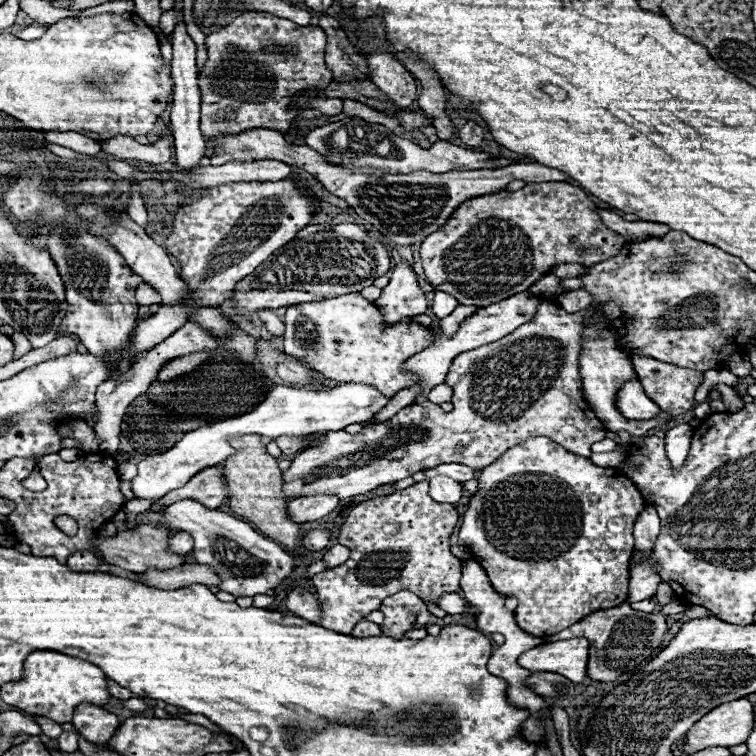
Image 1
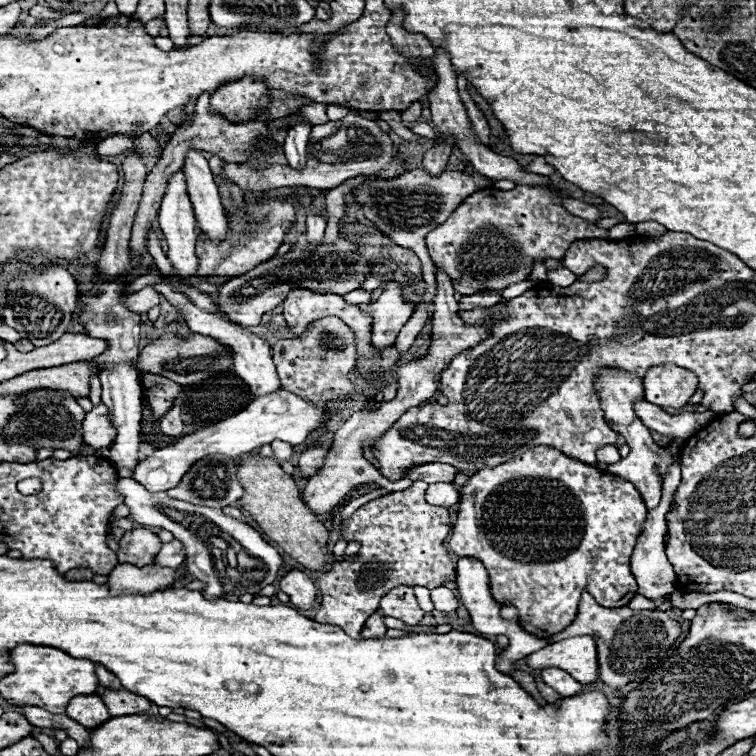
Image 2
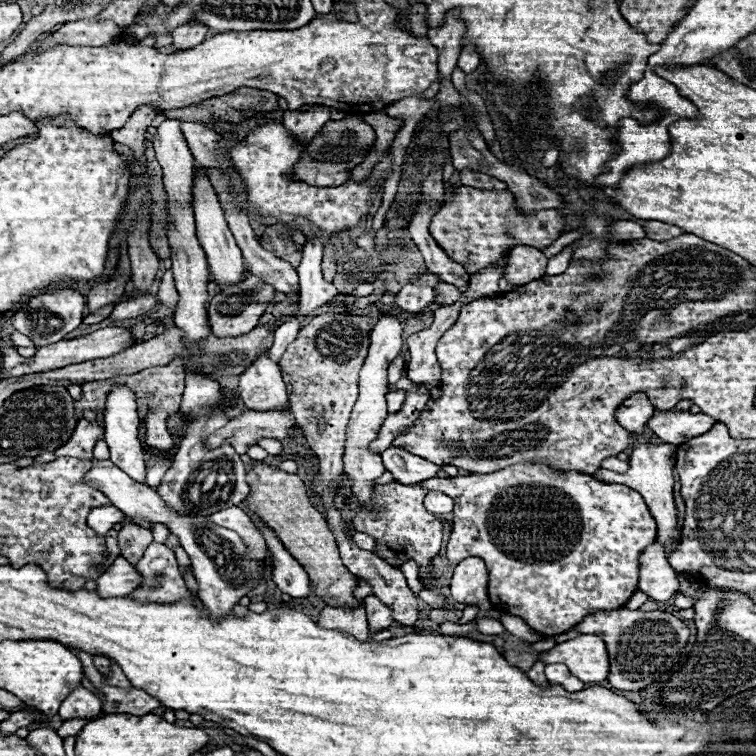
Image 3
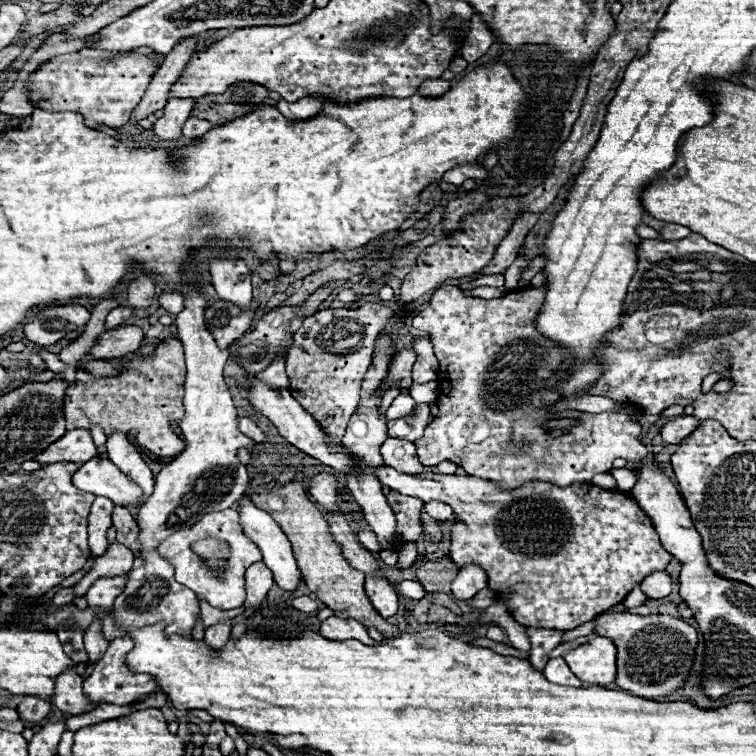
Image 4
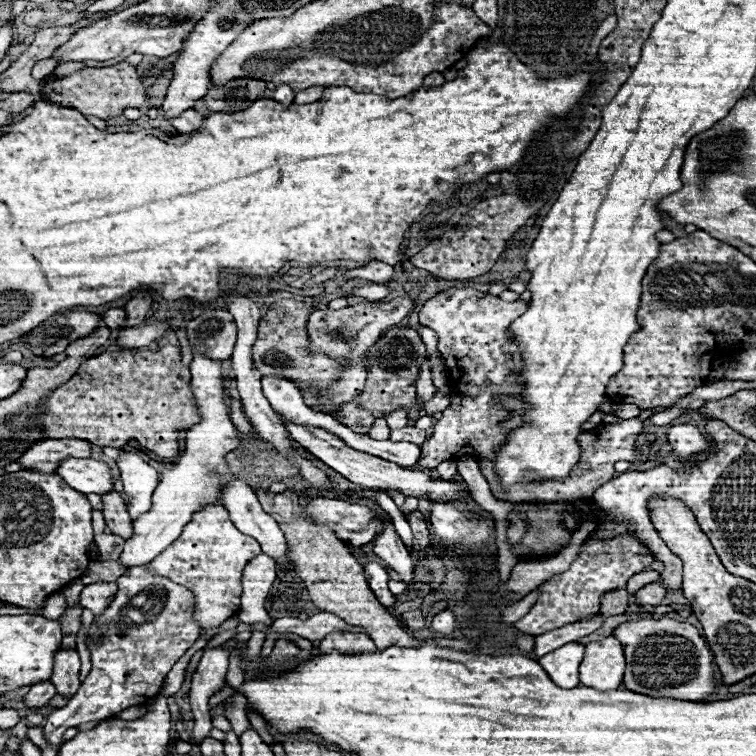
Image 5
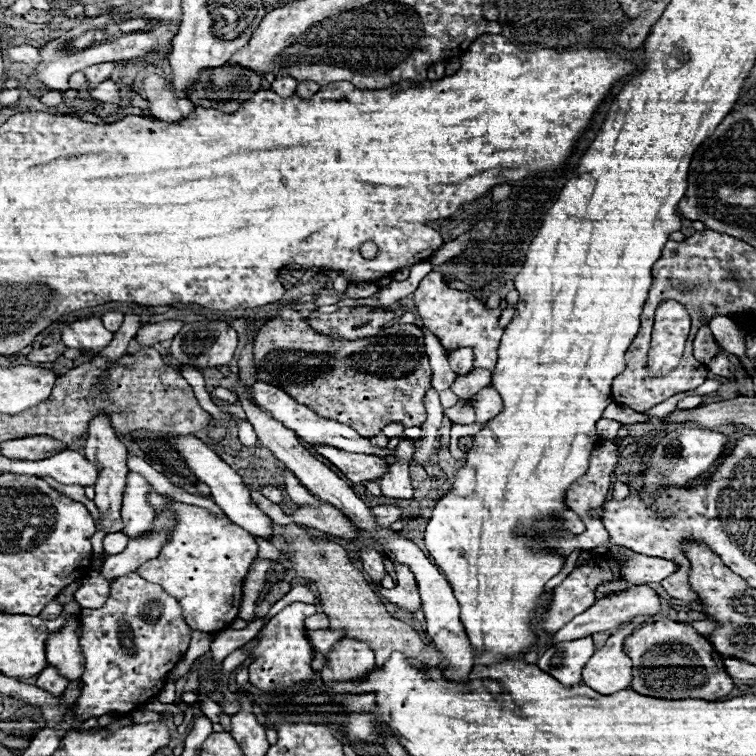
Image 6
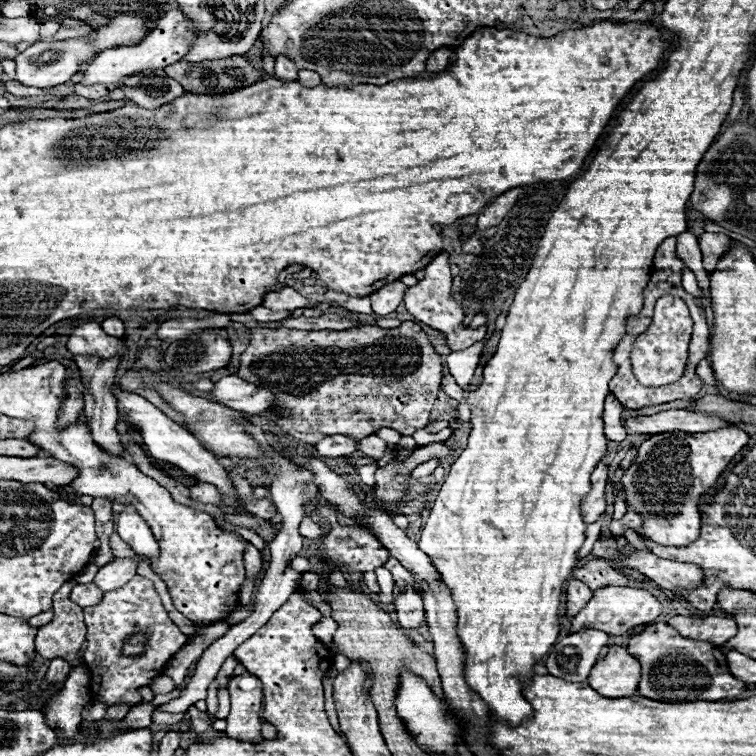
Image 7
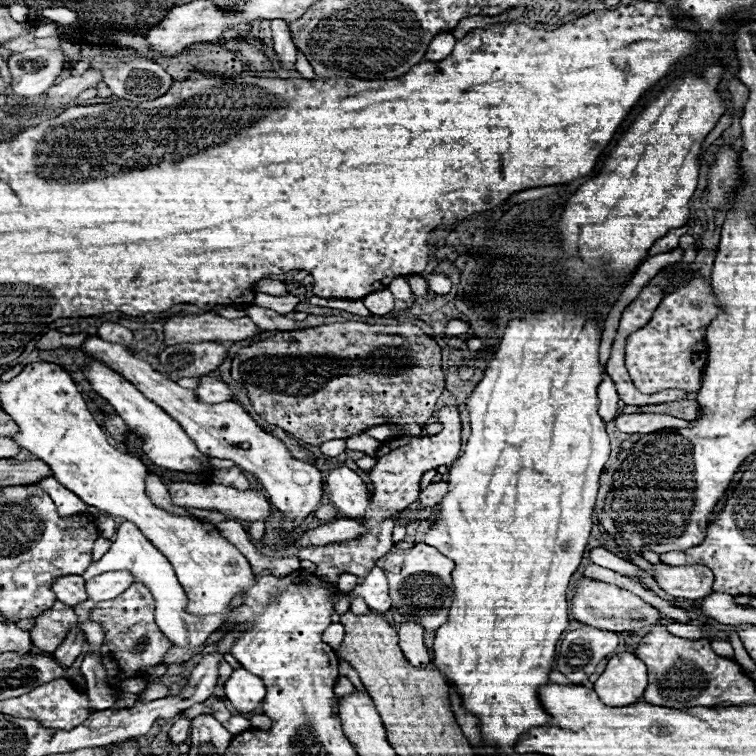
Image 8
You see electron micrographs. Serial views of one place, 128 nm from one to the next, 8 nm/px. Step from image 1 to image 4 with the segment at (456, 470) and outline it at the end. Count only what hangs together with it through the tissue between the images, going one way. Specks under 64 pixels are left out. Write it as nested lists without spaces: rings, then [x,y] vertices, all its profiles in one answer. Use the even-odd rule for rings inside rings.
[[[386,438],[386,442],[380,446],[380,454],[382,454],[386,466],[392,466],[404,474],[424,472],[424,466],[420,464],[420,460],[416,456],[416,446],[408,440]]]

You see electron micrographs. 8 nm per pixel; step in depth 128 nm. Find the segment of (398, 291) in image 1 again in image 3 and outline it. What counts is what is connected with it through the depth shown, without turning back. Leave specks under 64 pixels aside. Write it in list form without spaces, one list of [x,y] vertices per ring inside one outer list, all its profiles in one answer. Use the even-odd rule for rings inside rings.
[[[384,314],[374,330],[370,332],[370,352],[368,358],[360,370],[360,396],[354,404],[348,428],[346,428],[346,446],[344,446],[344,474],[350,478],[352,482],[352,492],[358,500],[360,506],[364,508],[374,508],[372,506],[372,494],[374,494],[374,486],[376,486],[376,478],[380,478],[386,470],[382,464],[380,454],[370,450],[370,442],[374,442],[378,438],[380,426],[384,424],[384,418],[388,416],[386,412],[386,392],[388,392],[388,366],[390,362],[400,354],[402,348],[402,322],[398,316],[394,314]]]

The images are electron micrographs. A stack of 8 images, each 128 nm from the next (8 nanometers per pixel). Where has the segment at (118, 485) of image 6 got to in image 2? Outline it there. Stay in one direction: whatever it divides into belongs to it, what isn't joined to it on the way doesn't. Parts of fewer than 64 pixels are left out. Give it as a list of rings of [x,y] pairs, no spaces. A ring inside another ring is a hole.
[[[136,528],[136,530],[128,530],[122,540],[120,540],[120,548],[118,548],[118,560],[120,562],[128,562],[134,564],[138,568],[152,564],[154,556],[158,554],[162,542],[158,540],[158,536],[146,528]]]

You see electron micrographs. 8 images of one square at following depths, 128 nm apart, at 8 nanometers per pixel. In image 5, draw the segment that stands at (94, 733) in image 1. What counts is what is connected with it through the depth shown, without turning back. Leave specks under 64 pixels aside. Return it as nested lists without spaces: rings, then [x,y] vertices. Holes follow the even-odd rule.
[[[60,648],[54,656],[54,670],[52,670],[52,678],[50,682],[56,686],[58,694],[62,696],[72,696],[76,694],[80,680],[78,680],[78,672],[80,672],[80,656],[76,652],[76,648]]]

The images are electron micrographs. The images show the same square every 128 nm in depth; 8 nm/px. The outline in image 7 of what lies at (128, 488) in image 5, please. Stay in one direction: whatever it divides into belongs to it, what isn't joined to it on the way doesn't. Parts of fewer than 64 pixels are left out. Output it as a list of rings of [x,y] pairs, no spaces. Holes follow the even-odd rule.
[[[126,506],[122,510],[122,514],[116,522],[116,532],[138,556],[144,556],[150,562],[154,562],[158,558],[158,554],[160,554],[158,542],[154,540],[148,524],[140,518],[140,514],[132,506]]]

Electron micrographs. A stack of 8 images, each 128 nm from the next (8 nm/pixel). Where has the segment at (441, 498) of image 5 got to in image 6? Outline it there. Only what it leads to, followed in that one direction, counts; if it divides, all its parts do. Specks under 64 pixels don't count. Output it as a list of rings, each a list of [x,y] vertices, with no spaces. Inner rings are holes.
[[[314,446],[324,458],[328,458],[336,468],[340,468],[346,478],[350,478],[354,484],[366,482],[366,480],[378,480],[388,472],[388,462],[380,456],[372,454],[352,454],[344,450],[336,450],[332,446]]]

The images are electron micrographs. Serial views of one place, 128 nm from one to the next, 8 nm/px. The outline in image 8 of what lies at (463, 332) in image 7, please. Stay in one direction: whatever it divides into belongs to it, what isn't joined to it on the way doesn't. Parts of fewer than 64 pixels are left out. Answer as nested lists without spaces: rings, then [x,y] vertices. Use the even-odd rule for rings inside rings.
[[[430,274],[428,276],[428,288],[436,294],[444,294],[444,292],[450,292],[450,280],[444,276],[444,274]],[[394,278],[394,280],[390,282],[388,290],[390,290],[390,292],[394,294],[394,298],[398,298],[398,300],[410,300],[410,296],[412,296],[412,290],[410,290],[410,286],[406,284],[404,278]]]

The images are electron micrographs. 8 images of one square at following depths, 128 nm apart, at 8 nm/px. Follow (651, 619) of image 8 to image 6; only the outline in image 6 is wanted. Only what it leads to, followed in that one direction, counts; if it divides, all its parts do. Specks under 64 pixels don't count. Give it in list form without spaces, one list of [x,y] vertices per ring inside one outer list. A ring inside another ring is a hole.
[[[632,586],[630,590],[624,592],[616,592],[610,596],[604,596],[600,600],[596,600],[584,614],[578,614],[572,622],[568,622],[564,628],[560,628],[554,638],[554,642],[564,642],[564,640],[576,640],[576,638],[584,638],[596,632],[614,632],[618,630],[622,624],[638,618],[638,616],[646,616],[646,618],[654,618],[660,612],[660,596],[650,588],[650,586]]]

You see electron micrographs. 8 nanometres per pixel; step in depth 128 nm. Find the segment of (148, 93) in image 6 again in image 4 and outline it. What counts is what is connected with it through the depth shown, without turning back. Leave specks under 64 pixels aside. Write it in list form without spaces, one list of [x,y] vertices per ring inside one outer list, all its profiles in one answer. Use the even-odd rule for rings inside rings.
[[[190,116],[190,118],[184,122],[184,126],[182,126],[182,134],[192,140],[192,138],[198,138],[198,136],[206,134],[210,128],[212,128],[210,122],[204,122],[204,120],[200,120],[200,118],[192,118],[192,116]]]

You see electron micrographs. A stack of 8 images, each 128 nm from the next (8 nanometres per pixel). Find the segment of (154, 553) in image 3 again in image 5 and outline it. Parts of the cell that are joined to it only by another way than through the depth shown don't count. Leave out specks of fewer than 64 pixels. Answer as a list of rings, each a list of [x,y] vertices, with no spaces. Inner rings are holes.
[[[146,566],[128,568],[116,580],[116,584],[118,584],[118,592],[116,592],[112,604],[100,616],[94,618],[96,626],[100,630],[100,640],[86,644],[90,650],[90,662],[92,662],[92,670],[90,670],[88,678],[80,684],[78,692],[68,700],[68,704],[64,708],[54,710],[44,724],[44,738],[54,748],[58,748],[62,744],[62,734],[72,726],[78,726],[78,724],[84,724],[90,720],[106,720],[134,704],[142,706],[144,702],[156,698],[162,690],[164,678],[170,672],[170,668],[200,636],[200,626],[192,618],[194,596],[184,586],[178,586],[178,584],[170,582],[168,578],[160,578],[160,576],[146,572]]]

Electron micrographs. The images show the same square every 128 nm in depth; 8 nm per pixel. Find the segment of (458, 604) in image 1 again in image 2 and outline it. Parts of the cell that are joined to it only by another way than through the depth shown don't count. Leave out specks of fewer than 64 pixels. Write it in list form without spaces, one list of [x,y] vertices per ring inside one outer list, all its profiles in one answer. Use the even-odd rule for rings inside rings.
[[[438,586],[432,590],[432,602],[440,612],[454,612],[458,608],[458,598],[446,586]]]

